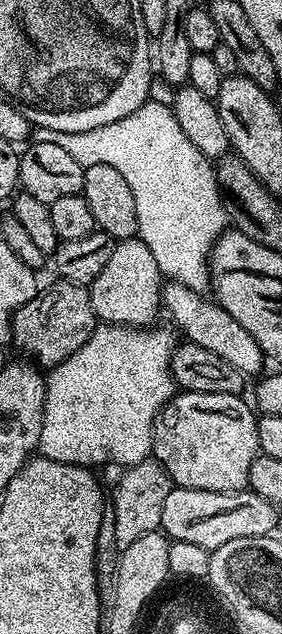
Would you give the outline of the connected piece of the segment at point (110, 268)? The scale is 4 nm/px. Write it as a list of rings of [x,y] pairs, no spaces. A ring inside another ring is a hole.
[[[141,239],[118,241],[105,265],[89,286],[93,310],[103,324],[118,324],[120,328],[146,328],[161,312],[165,277],[153,258],[153,250]]]

